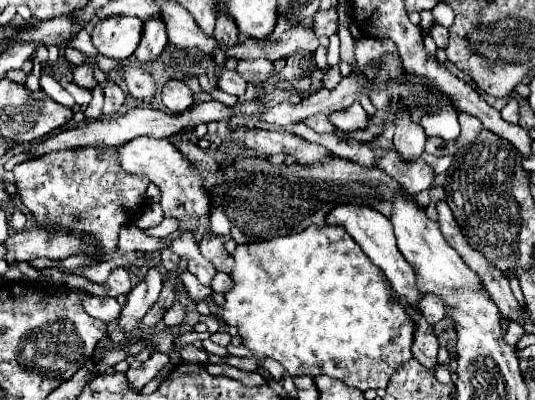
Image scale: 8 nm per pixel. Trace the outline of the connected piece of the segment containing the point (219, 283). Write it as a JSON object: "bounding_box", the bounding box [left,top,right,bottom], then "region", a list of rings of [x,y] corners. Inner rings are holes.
{"bounding_box":[210,272,234,293],"region":[[[217,272],[213,278],[210,287],[214,292],[226,293],[234,286],[234,282],[229,274],[224,272]]]}

